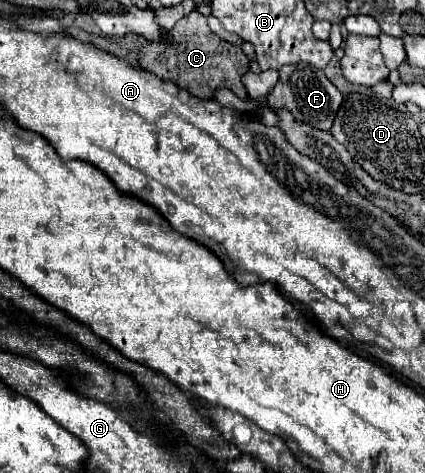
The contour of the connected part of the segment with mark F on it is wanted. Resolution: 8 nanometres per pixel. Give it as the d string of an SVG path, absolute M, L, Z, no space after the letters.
M305 62L283 66L279 70L279 82L267 98L267 106L271 110L287 108L299 122L311 124L319 130L329 130L331 128L333 118L335 118L341 102L343 102L341 92L329 82L325 72L319 70L319 68L313 68L311 64L305 64Z

